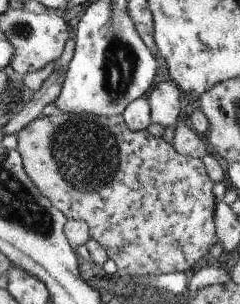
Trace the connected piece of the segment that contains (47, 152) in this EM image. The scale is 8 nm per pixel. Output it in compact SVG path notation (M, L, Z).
M57 112L53 115L37 117L27 123L17 132L16 151L19 153L25 174L31 179L35 188L57 209L66 219L81 219L87 223L88 236L96 240L106 252L108 258L113 260L116 266L116 275L146 276L151 274L167 274L172 272L185 272L191 269L194 262L203 258L207 250L216 242L214 231L214 206L211 187L212 180L205 172L202 159L183 156L179 154L168 142L162 138L154 138L145 129L133 132L123 122L122 115L115 116L93 116L90 114L69 114Z

